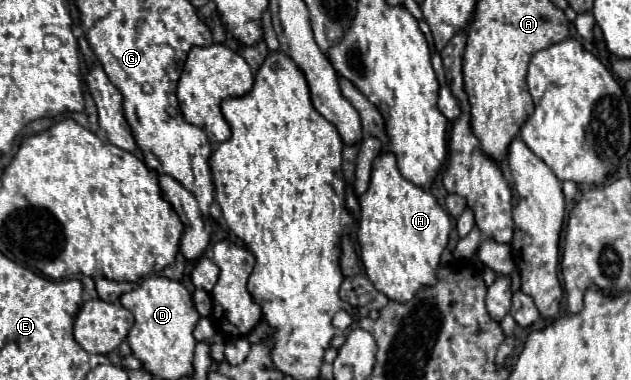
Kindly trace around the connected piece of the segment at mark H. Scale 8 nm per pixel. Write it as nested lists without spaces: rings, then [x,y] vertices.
[[[381,153],[375,157],[371,183],[369,189],[359,197],[359,205],[361,205],[361,221],[359,221],[357,239],[361,245],[361,261],[365,265],[367,277],[373,281],[377,291],[385,293],[393,301],[405,303],[413,299],[413,295],[417,295],[419,289],[433,285],[437,281],[435,271],[439,265],[439,257],[449,241],[451,219],[427,189],[413,185],[399,173],[393,153]]]

